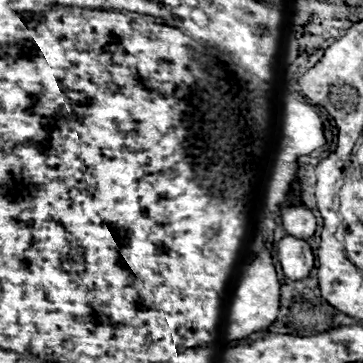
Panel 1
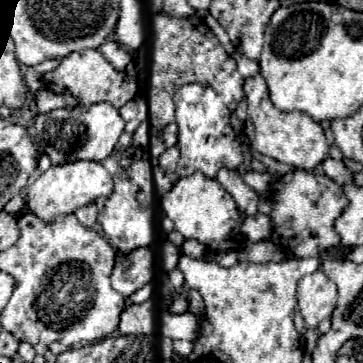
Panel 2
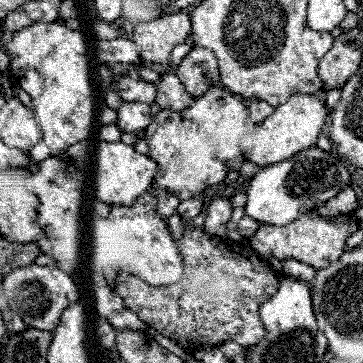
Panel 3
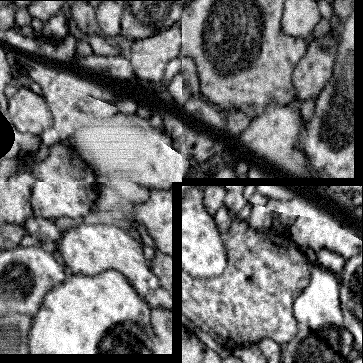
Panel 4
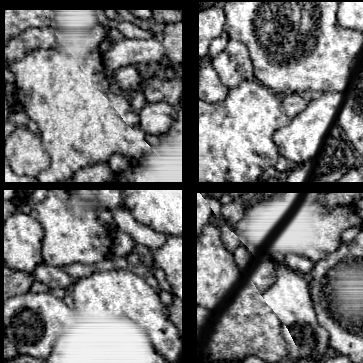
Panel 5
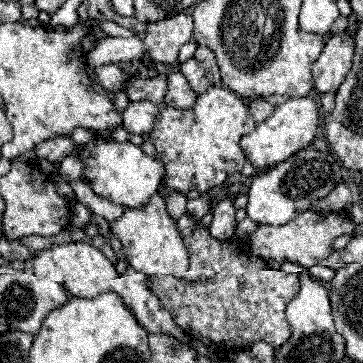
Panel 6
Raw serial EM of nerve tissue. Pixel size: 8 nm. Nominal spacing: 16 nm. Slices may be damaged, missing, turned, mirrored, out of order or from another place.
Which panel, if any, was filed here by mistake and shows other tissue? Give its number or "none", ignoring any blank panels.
1

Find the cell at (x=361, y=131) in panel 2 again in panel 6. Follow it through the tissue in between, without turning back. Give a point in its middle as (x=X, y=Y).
(x=26, y=296)

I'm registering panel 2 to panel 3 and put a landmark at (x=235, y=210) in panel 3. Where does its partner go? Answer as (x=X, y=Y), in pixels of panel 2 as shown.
(x=133, y=129)

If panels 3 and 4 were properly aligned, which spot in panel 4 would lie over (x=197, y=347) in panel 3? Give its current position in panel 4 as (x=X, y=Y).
(x=236, y=344)

